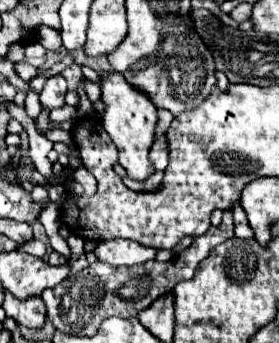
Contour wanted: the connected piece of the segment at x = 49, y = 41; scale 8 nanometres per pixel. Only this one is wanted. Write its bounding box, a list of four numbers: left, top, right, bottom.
[36,27,60,51]

